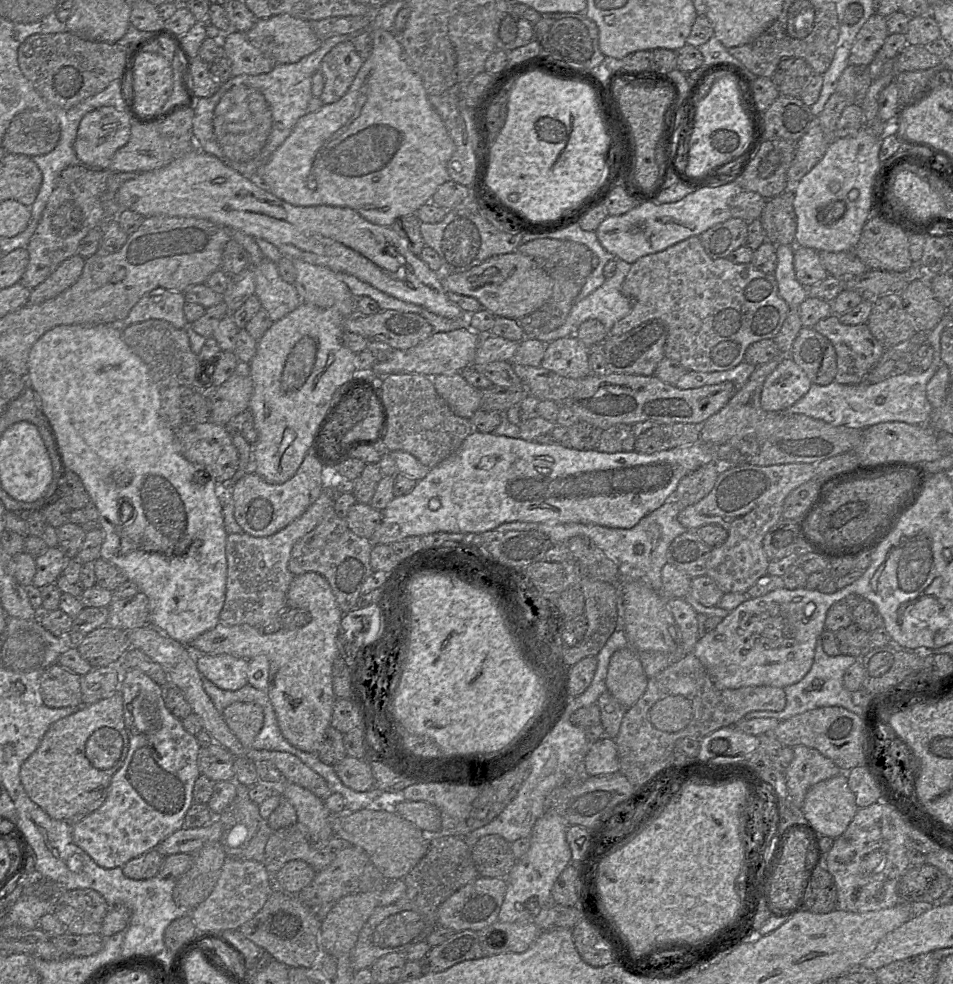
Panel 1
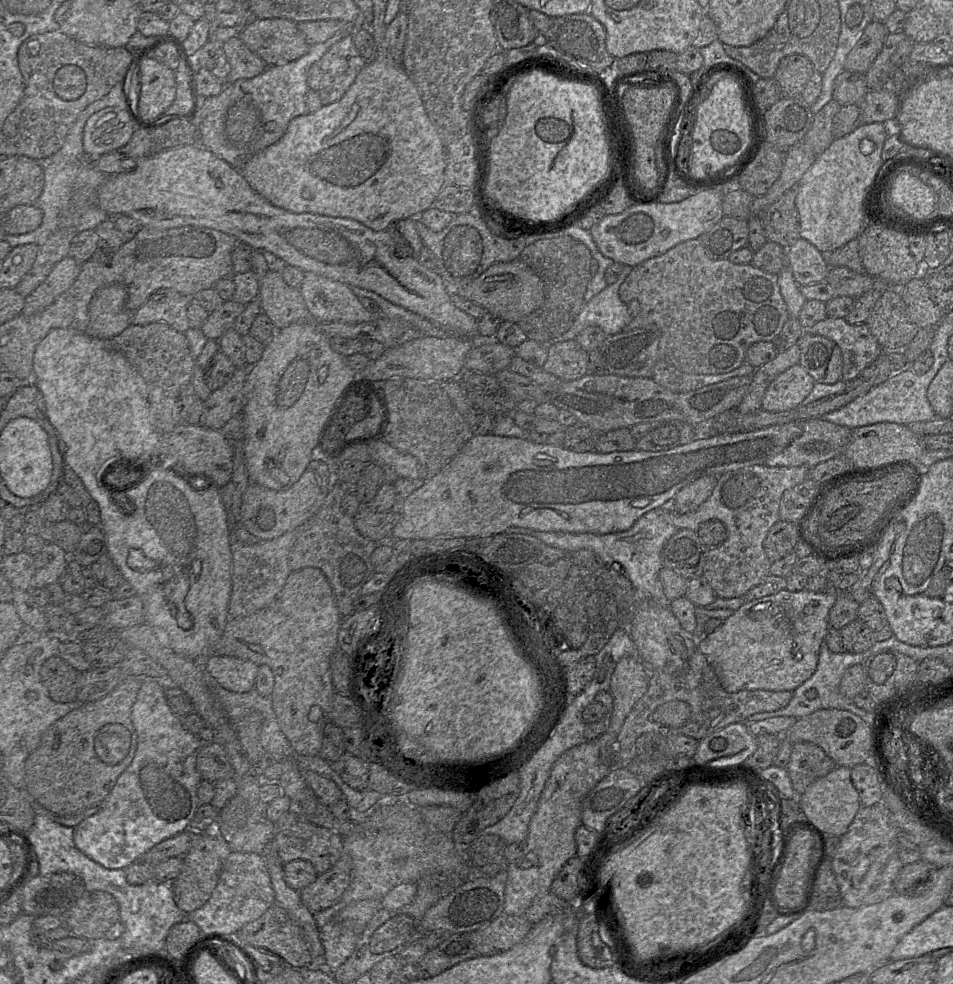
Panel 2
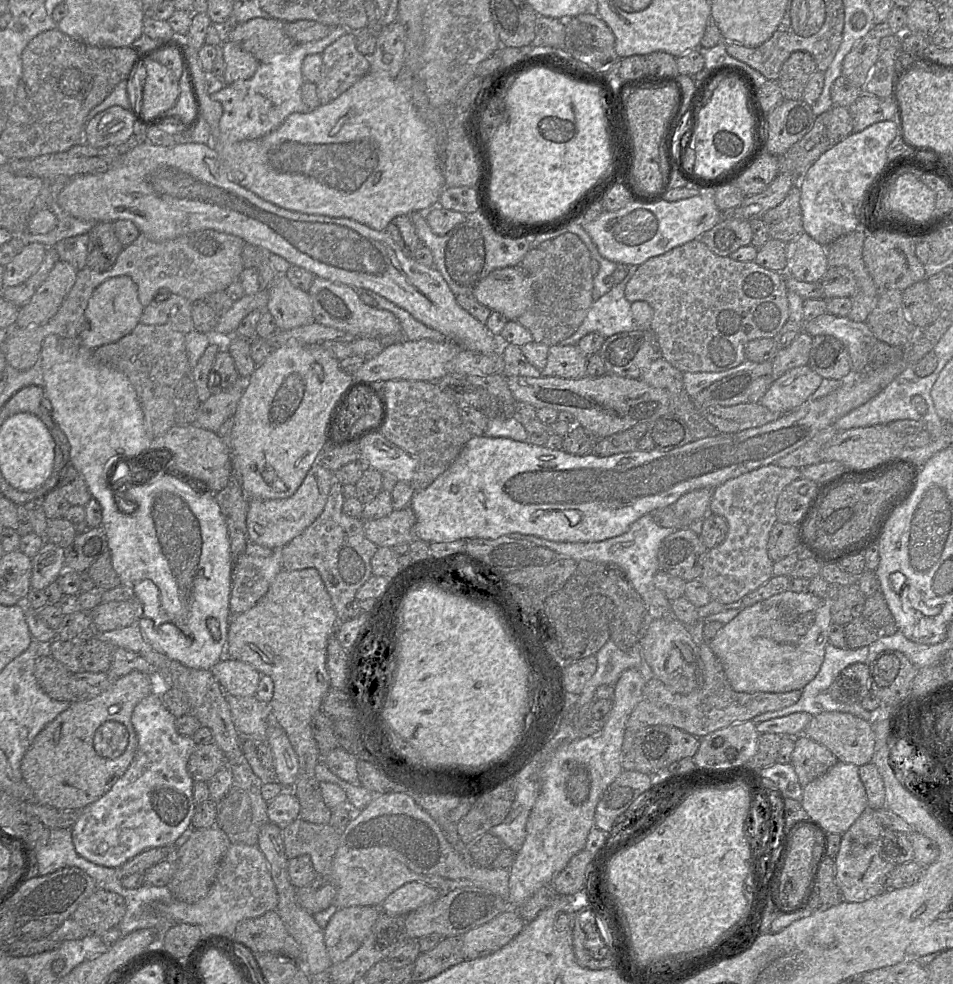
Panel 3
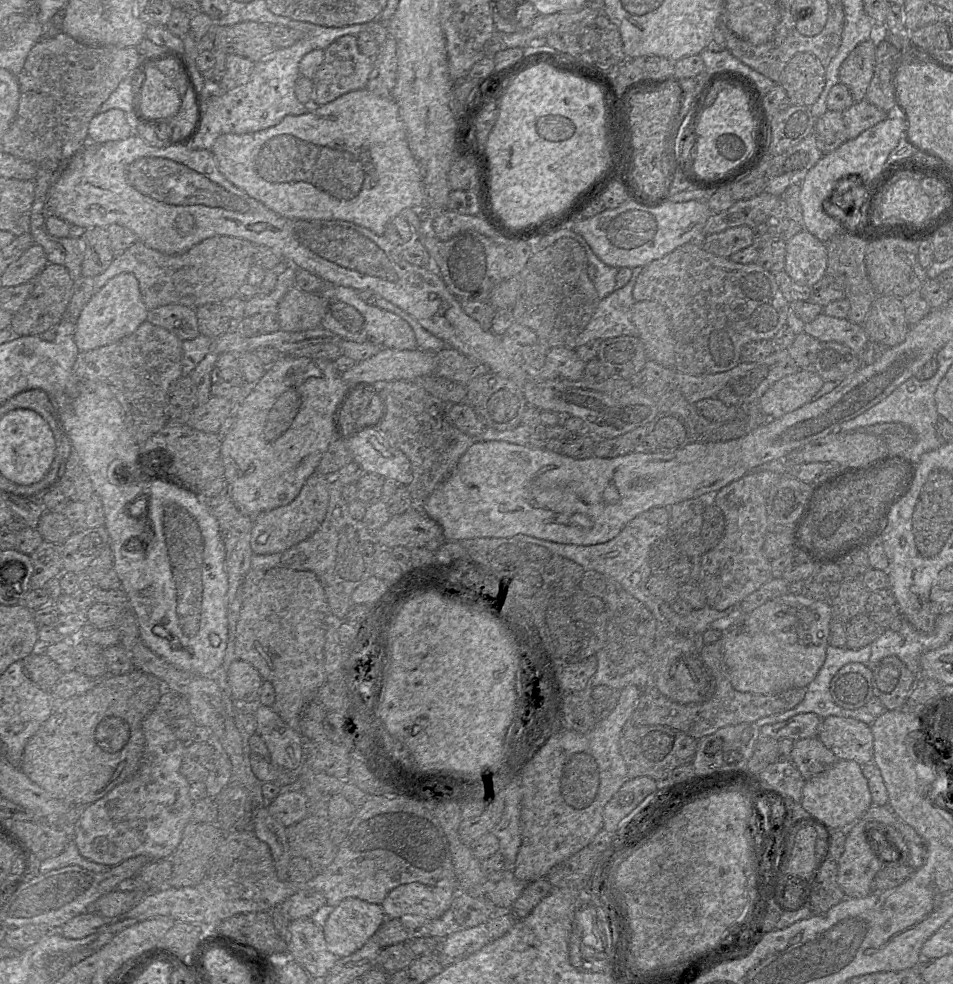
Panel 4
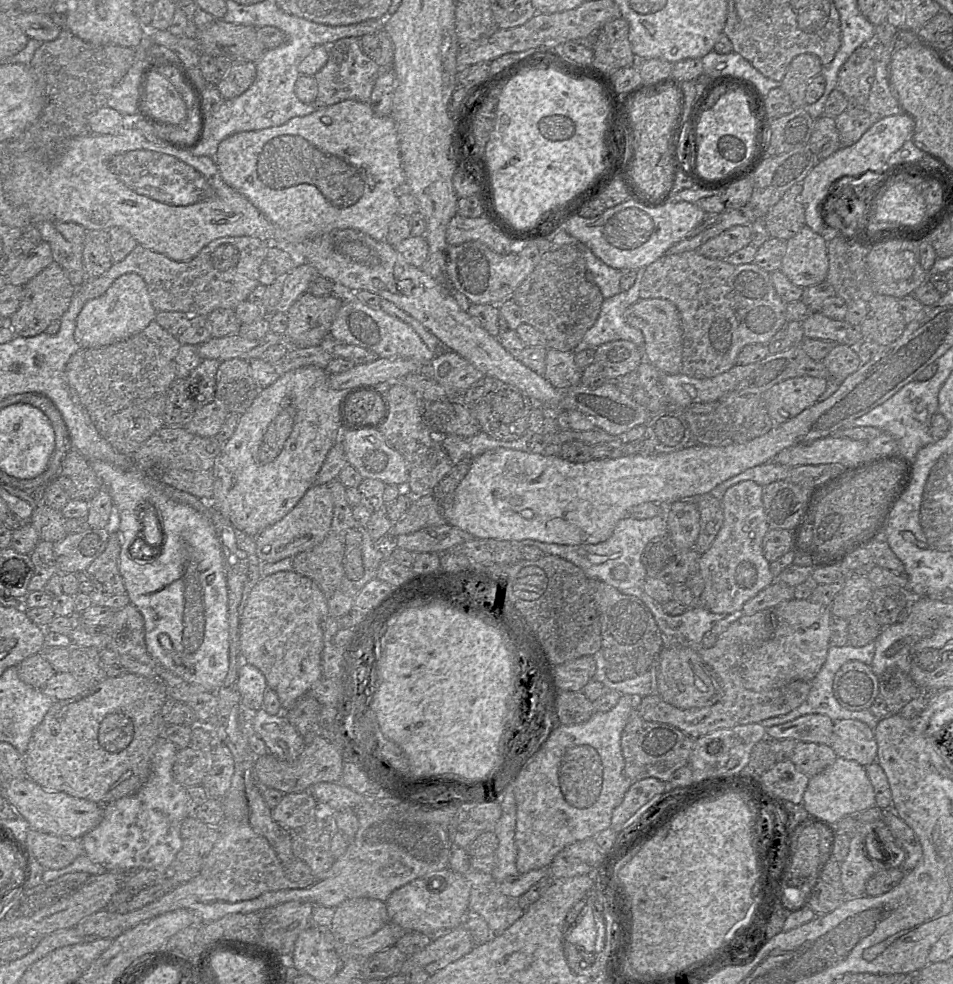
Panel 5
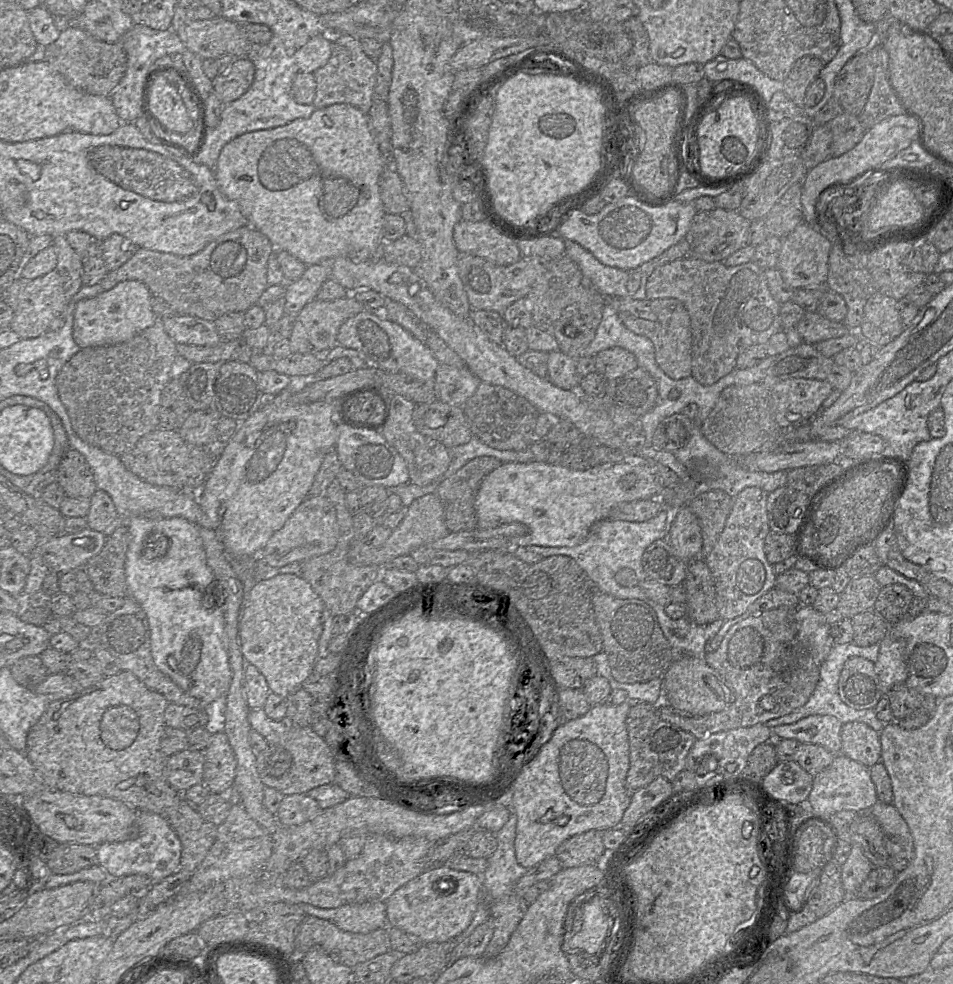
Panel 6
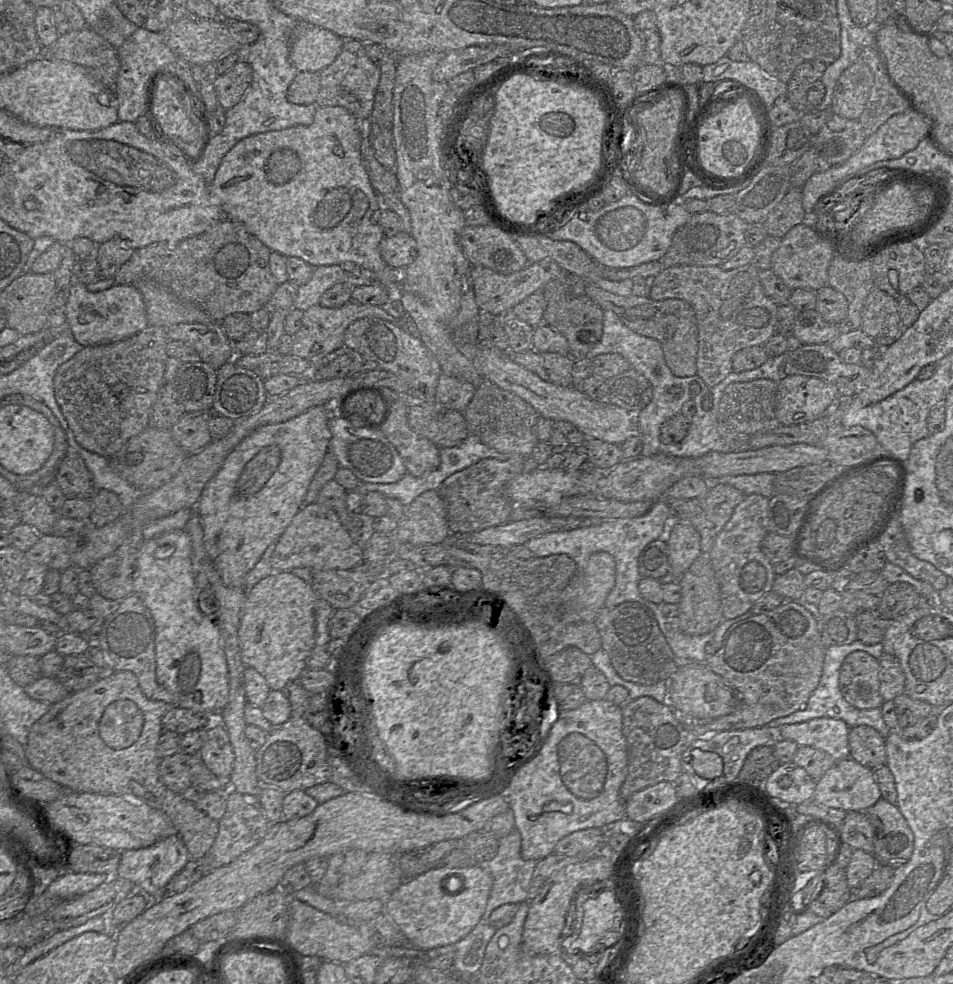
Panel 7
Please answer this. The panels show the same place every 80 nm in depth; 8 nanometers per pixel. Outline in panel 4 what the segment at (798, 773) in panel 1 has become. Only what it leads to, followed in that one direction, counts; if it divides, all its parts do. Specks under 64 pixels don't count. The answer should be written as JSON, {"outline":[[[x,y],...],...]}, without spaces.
{"outline":[[[818,737],[796,740],[791,751],[791,761],[805,780],[820,774],[838,760]]]}

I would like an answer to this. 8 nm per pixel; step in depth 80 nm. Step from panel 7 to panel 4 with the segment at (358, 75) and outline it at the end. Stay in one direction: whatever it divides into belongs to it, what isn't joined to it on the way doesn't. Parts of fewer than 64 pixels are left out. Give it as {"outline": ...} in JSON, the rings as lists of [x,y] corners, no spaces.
{"outline":[[[356,36],[338,38],[324,50],[324,60],[312,79],[315,86],[313,106],[322,106],[348,92],[365,89],[372,70],[373,58],[361,53]]]}

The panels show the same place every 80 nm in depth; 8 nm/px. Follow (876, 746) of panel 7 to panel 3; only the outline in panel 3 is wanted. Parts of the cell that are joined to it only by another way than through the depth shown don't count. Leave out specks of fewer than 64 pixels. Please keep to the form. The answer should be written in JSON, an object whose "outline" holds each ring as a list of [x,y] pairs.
{"outline":[[[822,712],[813,715],[802,734],[827,747],[840,762],[851,763],[860,767],[872,761],[875,747],[873,725],[853,714]]]}

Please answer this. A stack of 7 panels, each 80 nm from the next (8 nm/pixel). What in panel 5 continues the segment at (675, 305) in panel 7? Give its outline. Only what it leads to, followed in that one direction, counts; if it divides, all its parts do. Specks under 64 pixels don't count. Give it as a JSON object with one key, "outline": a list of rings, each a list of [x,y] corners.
{"outline":[[[640,299],[629,306],[624,319],[628,325],[640,330],[644,337],[644,359],[663,374],[681,372],[683,355],[683,330],[676,306],[666,299]]]}

